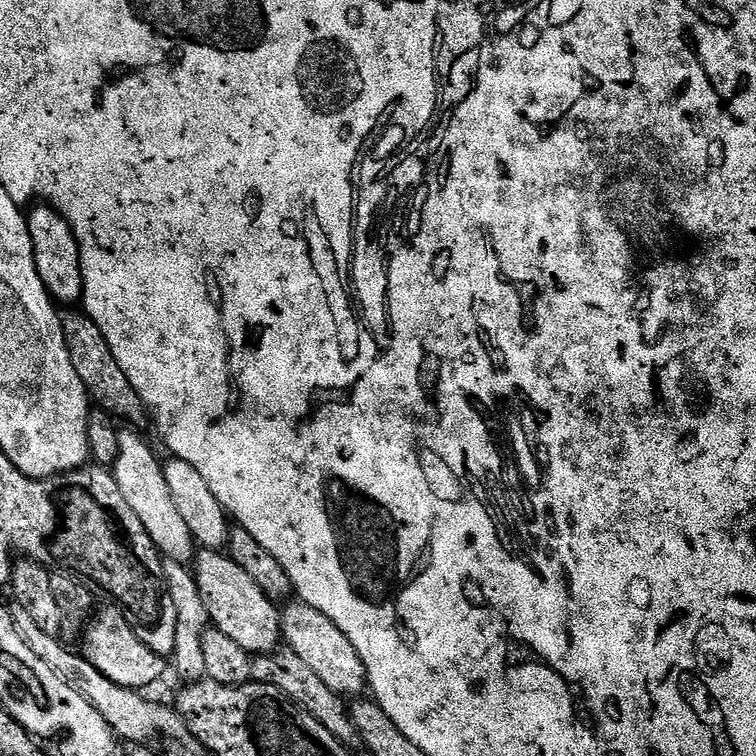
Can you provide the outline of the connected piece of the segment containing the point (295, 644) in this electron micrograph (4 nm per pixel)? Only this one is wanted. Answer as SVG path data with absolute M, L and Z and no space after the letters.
M288 602L283 605L280 613L280 624L282 631L282 640L286 645L287 651L298 654L330 690L340 693L345 698L356 698L361 695L360 691L368 688L368 675L366 666L362 666L362 658L358 658L358 650L350 643L350 638L326 618L314 606L303 602Z

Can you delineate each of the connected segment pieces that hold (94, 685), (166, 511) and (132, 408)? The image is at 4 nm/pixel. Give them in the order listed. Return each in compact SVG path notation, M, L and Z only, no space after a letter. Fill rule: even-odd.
M13 603L10 611L14 626L18 630L18 634L22 634L26 646L30 646L30 650L34 650L34 654L38 658L42 658L42 662L46 662L46 666L50 666L50 670L54 670L54 674L58 674L71 688L78 690L78 694L82 694L82 698L86 698L86 702L90 702L90 706L94 706L94 710L98 710L98 714L102 714L102 718L106 718L106 722L121 741L148 744L155 736L173 736L176 742L183 741L180 739L186 736L184 720L175 707L168 705L167 708L164 704L155 704L154 701L147 700L144 697L147 695L141 694L139 691L118 686L118 682L110 682L110 678L106 678L106 674L102 674L97 668L90 666L90 662L84 655L76 653L75 656L68 649L71 647L65 641L46 634L34 622L34 619L26 614L22 606Z
M121 431L118 438L118 452L114 465L114 475L118 482L118 490L122 498L126 498L126 506L138 514L138 522L146 526L146 534L155 542L156 548L163 557L174 562L187 565L193 559L198 545L192 539L190 526L186 526L182 514L174 506L174 498L170 498L170 486L166 486L164 464L152 453L152 448L139 436L139 431Z
M68 306L60 312L60 325L62 326L62 334L66 338L66 350L70 350L70 358L74 362L74 370L78 370L78 378L82 378L82 386L86 386L91 403L97 409L109 412L111 416L119 421L129 420L129 425L140 426L136 424L149 423L150 413L145 408L142 398L138 398L138 394L134 390L134 386L130 386L130 378L126 378L126 374L122 374L122 366L118 366L118 362L114 359L114 354L110 354L110 345L106 343L106 338L102 334L102 330L98 330L98 326L90 317L82 310Z

